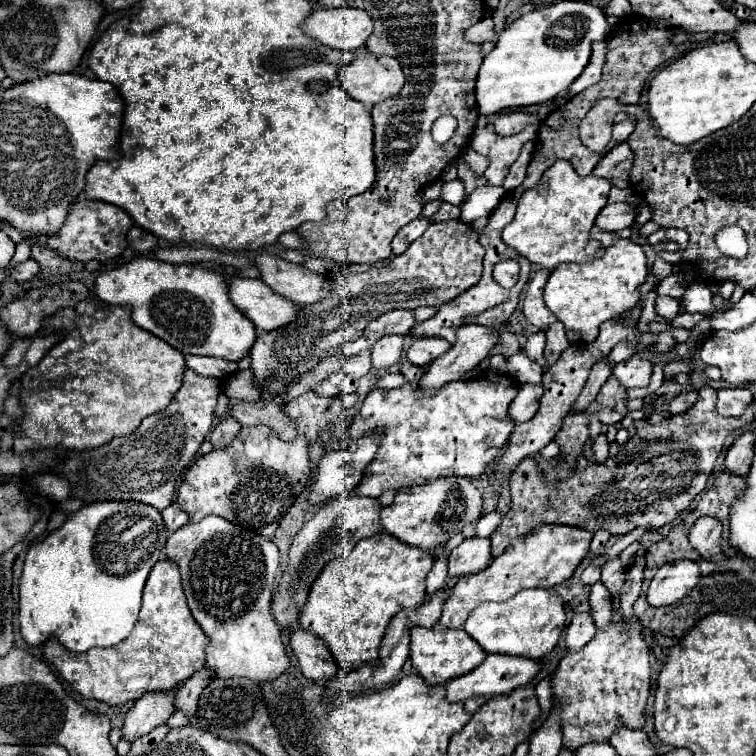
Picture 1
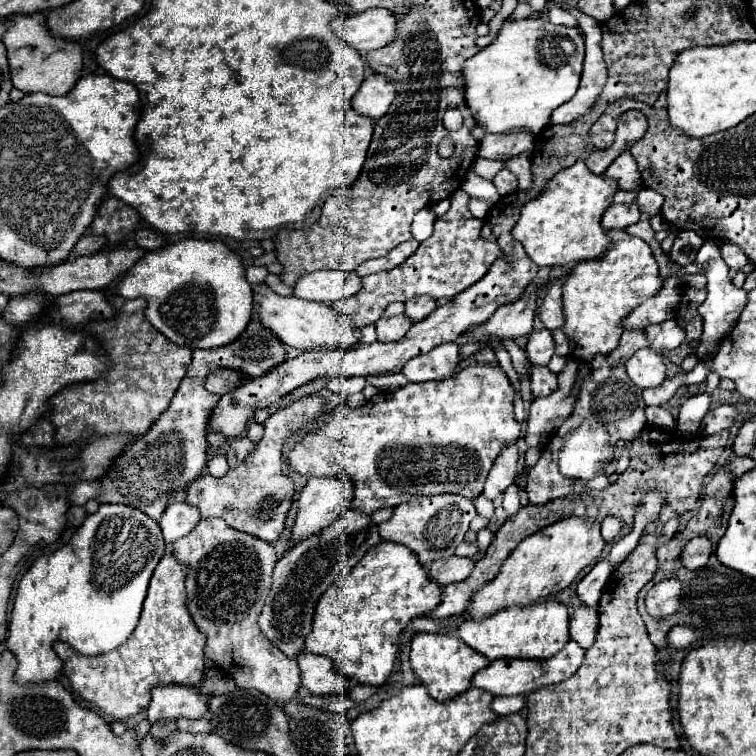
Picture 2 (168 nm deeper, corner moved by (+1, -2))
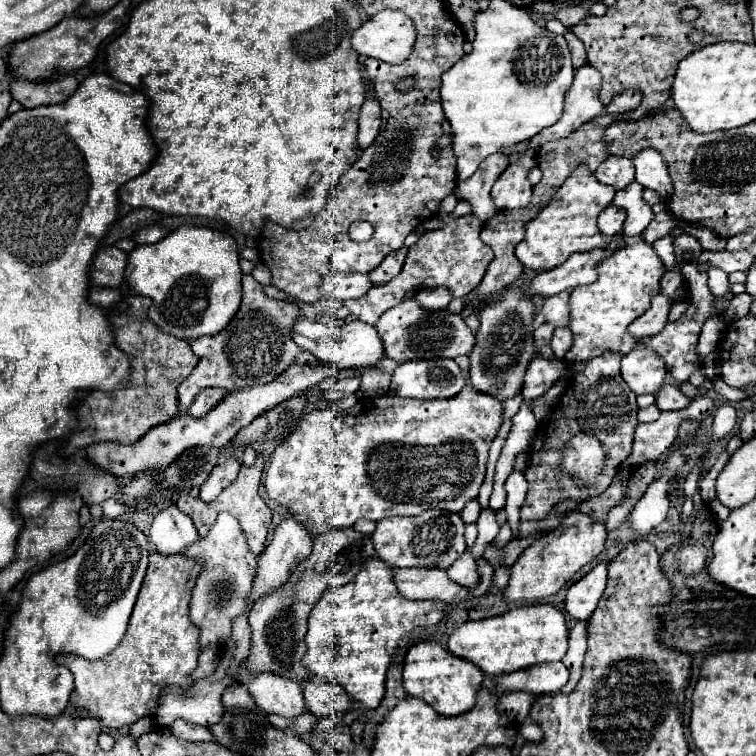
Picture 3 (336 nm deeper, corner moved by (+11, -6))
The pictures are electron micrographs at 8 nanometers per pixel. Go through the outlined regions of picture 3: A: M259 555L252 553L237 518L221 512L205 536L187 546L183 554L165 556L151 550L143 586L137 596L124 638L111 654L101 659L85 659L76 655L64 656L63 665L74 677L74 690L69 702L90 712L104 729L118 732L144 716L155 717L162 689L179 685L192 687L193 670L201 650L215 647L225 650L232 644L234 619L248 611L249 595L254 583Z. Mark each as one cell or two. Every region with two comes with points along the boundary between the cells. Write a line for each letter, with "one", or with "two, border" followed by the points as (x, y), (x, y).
A: two, border (182, 555), (191, 557), (200, 566), (190, 590), (188, 616), (198, 630), (201, 649)

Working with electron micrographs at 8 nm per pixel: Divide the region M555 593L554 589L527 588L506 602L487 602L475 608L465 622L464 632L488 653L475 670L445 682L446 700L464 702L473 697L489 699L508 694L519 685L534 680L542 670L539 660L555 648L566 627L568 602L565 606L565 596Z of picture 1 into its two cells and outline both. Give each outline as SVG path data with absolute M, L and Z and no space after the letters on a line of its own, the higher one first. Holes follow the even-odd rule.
M527 588L506 602L480 604L467 618L464 632L489 654L539 661L555 648L566 627L568 602L565 606L565 596L555 593L554 589Z
M487 653L483 663L477 666L475 670L445 682L446 700L448 702L464 702L464 700L473 697L489 699L492 696L505 695L511 692L512 689L519 687L519 685L525 685L528 681L534 680L540 670L542 670L541 663L533 659Z

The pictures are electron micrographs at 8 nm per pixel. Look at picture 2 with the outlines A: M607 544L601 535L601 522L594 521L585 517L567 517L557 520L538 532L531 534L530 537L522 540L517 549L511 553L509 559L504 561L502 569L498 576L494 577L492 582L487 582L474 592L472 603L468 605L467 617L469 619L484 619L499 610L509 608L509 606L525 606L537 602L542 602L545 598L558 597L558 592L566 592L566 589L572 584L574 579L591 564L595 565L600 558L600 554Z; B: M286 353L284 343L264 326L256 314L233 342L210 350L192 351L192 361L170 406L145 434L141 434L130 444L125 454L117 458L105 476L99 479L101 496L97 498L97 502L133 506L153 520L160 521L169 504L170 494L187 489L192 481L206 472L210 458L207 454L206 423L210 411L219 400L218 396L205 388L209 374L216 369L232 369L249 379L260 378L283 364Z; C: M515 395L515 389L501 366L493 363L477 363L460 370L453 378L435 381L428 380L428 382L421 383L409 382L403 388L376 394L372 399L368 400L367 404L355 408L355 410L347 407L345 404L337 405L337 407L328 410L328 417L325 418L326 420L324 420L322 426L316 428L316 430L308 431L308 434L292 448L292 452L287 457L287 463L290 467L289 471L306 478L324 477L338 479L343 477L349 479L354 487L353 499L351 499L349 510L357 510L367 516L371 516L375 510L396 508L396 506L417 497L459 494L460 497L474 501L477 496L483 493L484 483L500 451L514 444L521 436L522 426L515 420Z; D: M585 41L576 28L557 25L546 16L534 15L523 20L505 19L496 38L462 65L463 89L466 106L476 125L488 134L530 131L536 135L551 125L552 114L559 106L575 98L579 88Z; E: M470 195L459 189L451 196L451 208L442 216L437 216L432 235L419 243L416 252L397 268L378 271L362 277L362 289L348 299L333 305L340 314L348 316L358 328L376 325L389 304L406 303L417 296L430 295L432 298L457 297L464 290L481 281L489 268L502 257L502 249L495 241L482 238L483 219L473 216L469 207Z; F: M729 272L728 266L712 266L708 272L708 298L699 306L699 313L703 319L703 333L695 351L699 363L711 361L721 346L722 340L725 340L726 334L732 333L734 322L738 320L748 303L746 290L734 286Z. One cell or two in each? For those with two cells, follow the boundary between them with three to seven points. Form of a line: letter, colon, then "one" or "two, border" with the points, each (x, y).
A: one
B: one
C: one
D: one
E: one
F: one

